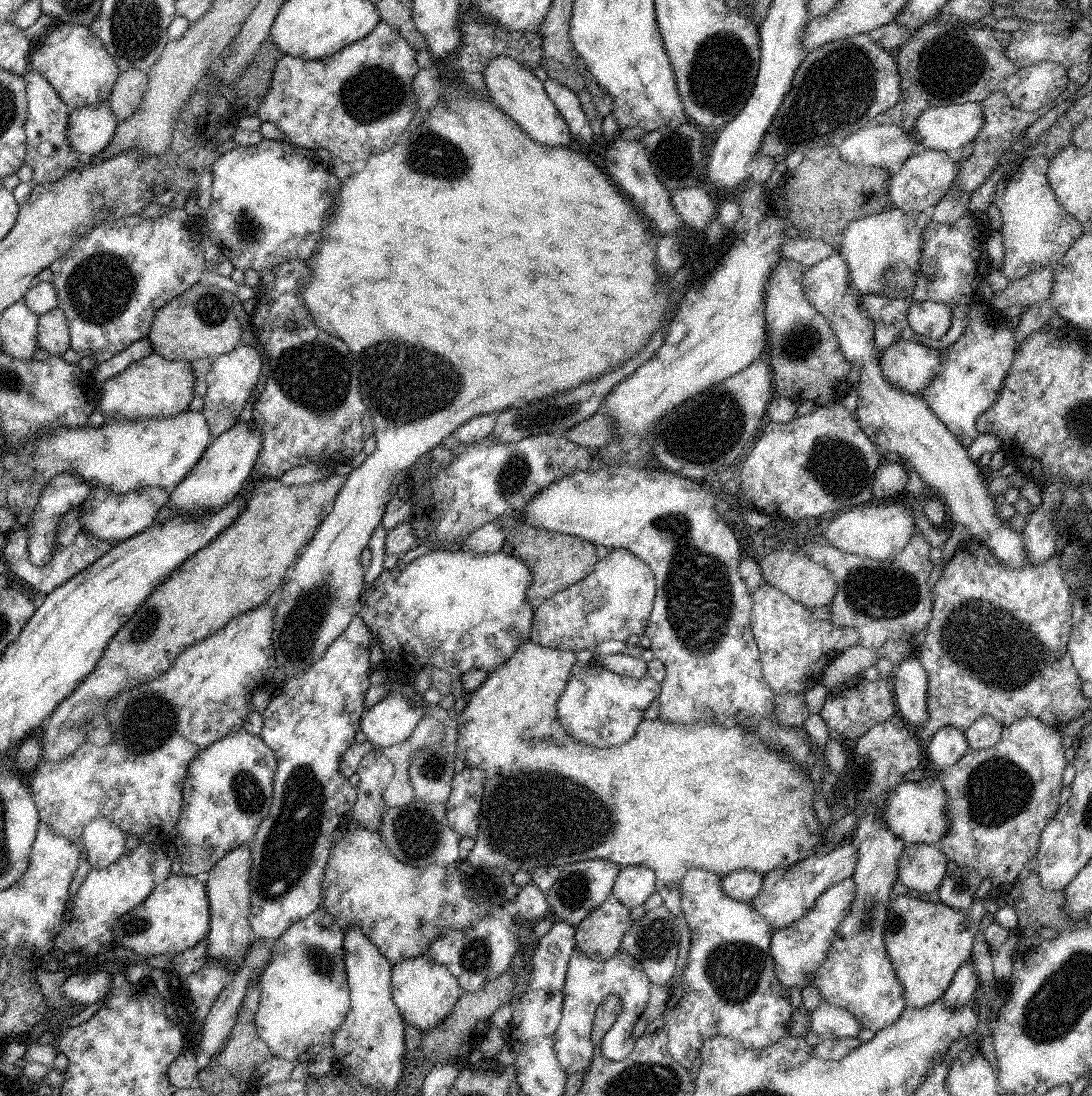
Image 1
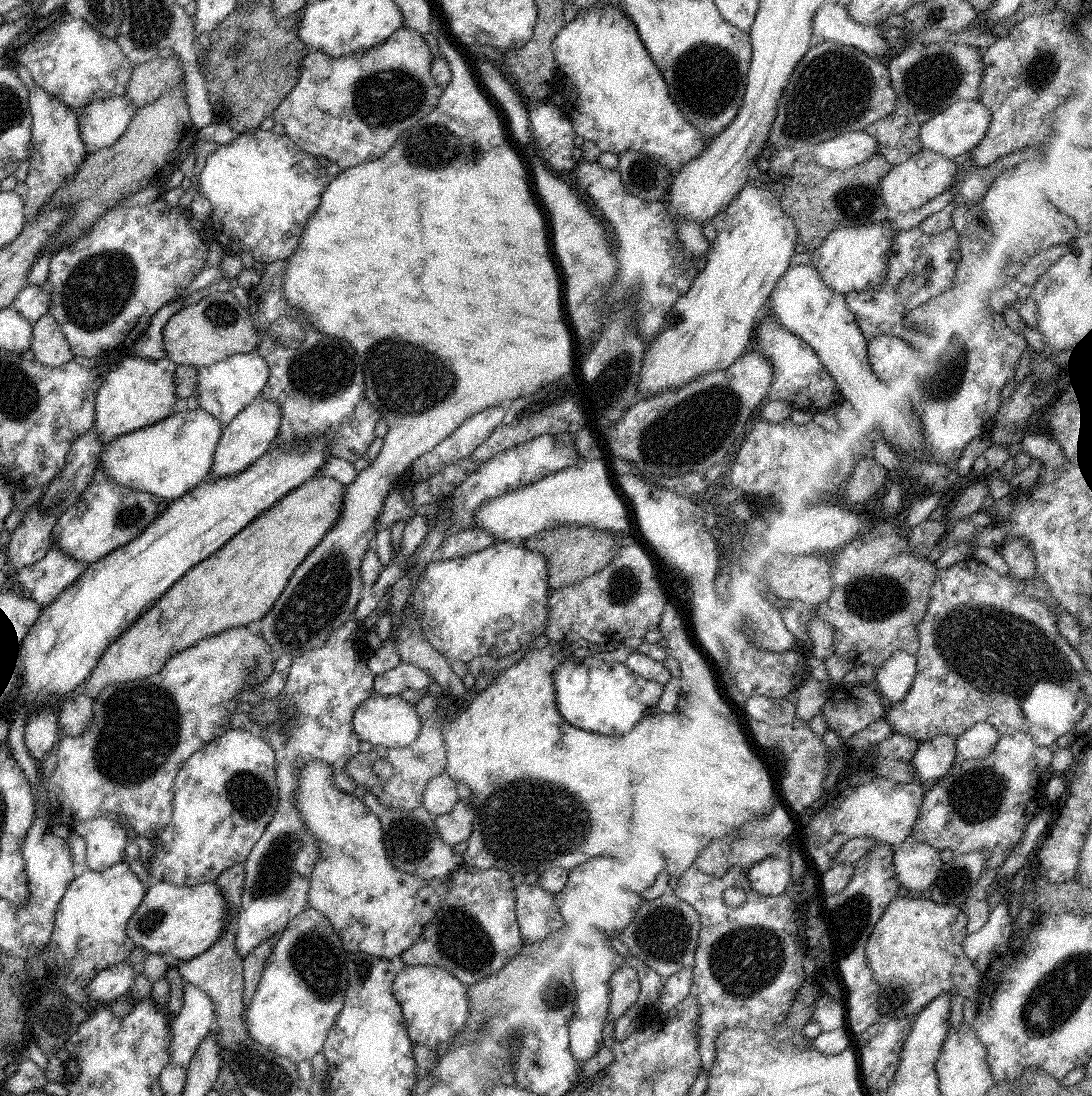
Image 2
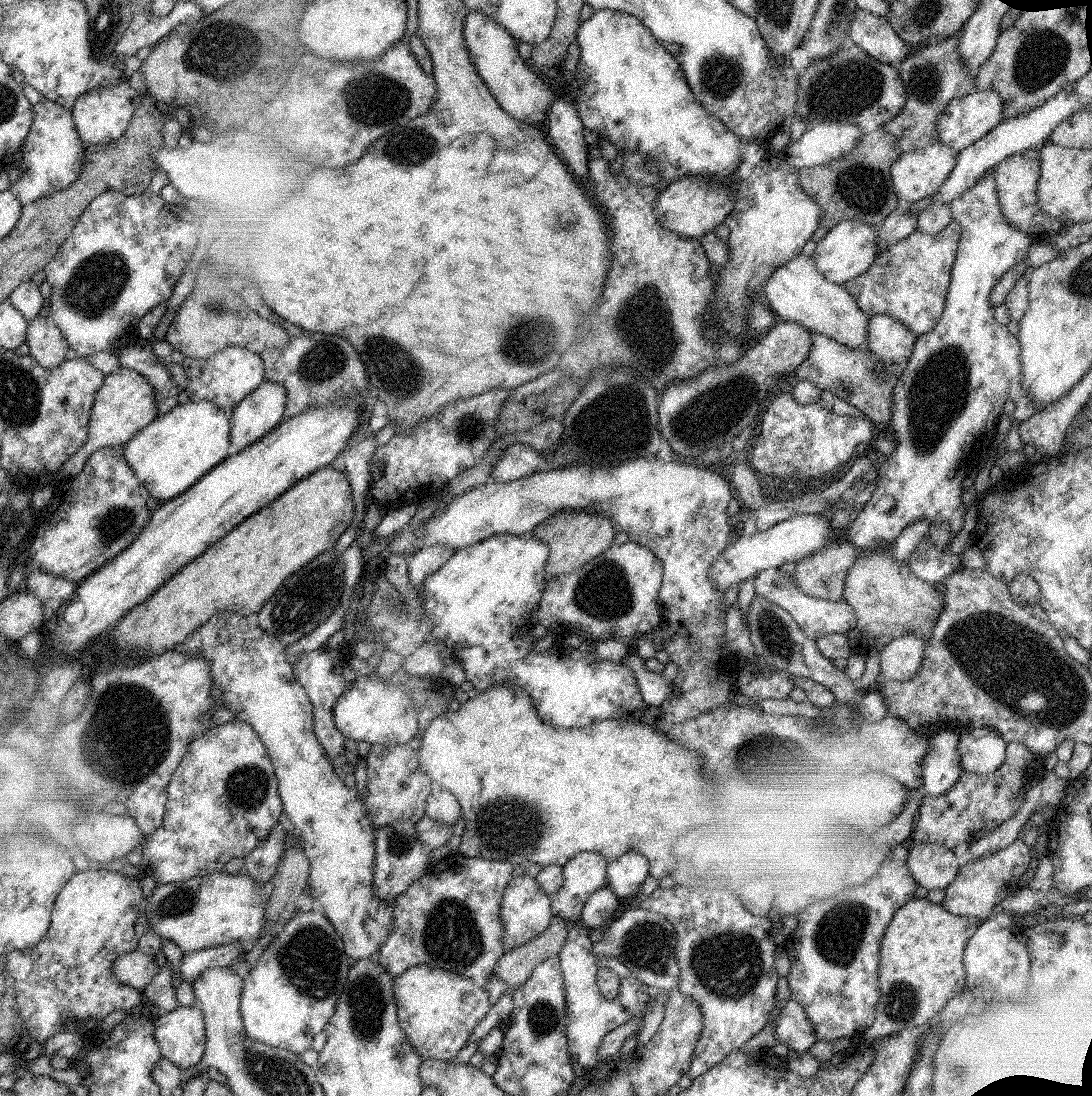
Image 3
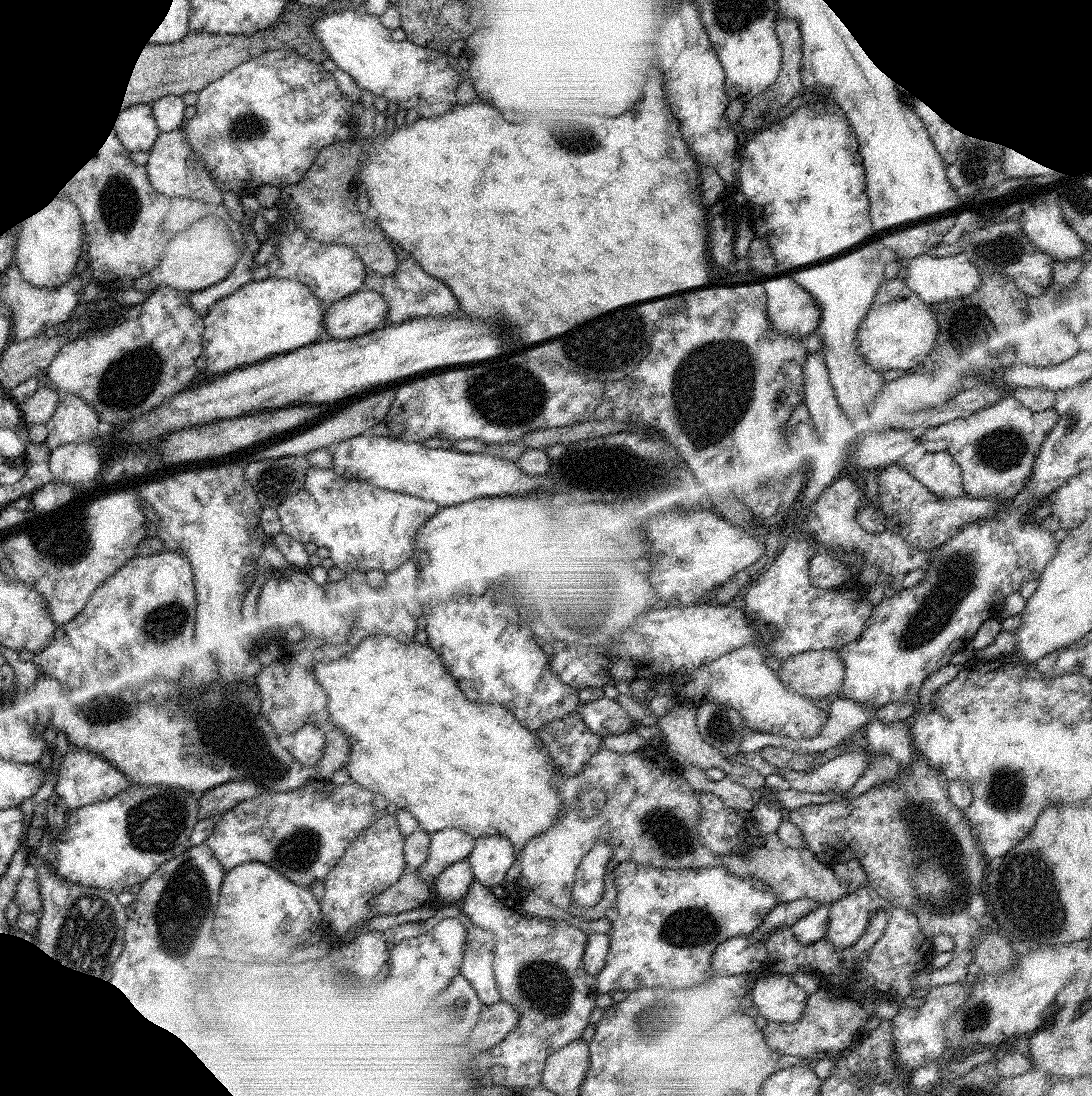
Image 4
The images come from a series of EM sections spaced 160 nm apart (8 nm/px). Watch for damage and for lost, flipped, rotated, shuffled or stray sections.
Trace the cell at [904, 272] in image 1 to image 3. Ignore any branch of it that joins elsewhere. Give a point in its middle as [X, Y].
[849, 250]

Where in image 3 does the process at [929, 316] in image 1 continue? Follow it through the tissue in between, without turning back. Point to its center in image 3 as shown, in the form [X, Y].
[947, 404]

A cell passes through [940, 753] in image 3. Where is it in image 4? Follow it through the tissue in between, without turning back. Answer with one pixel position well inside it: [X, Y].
[810, 928]

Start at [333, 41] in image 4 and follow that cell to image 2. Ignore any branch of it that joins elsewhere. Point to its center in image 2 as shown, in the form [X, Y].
[263, 191]

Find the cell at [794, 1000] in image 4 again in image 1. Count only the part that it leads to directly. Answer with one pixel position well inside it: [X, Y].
[922, 868]

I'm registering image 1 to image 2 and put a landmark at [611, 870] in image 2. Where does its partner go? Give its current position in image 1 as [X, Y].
[601, 867]

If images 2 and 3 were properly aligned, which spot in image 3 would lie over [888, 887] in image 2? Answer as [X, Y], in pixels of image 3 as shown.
[898, 887]

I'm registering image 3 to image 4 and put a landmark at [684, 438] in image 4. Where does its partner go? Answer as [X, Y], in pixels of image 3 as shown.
[634, 388]

